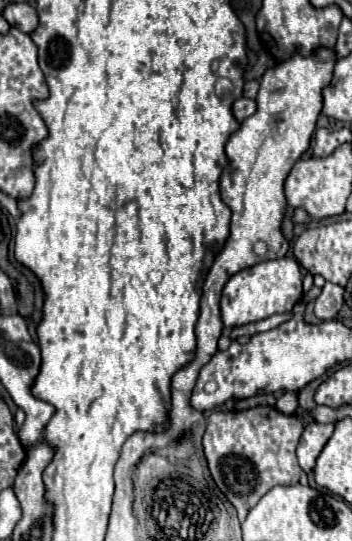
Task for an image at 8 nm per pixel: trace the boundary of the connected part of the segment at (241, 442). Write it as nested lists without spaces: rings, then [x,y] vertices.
[[[253,407],[245,411],[215,411],[209,417],[203,449],[215,485],[237,509],[243,523],[247,513],[275,485],[295,485],[301,467],[295,455],[303,423],[297,415],[283,415],[275,407]]]

